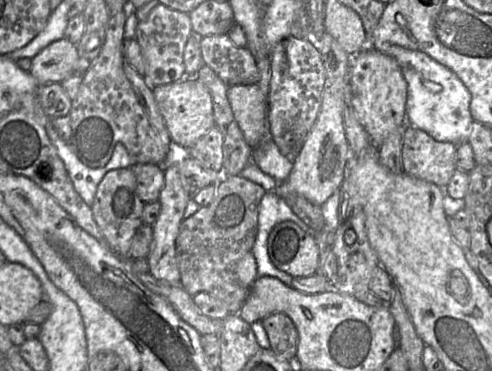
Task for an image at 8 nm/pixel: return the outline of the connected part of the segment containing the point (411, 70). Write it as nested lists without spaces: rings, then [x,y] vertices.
[[[374,43],[373,48],[395,59],[401,68],[407,82],[406,124],[425,131],[439,142],[451,142],[456,145],[467,142],[474,121],[470,113],[471,95],[456,74],[421,51],[410,50],[390,43]]]

